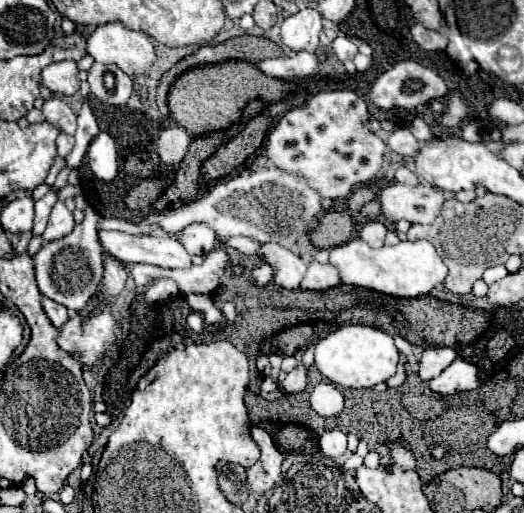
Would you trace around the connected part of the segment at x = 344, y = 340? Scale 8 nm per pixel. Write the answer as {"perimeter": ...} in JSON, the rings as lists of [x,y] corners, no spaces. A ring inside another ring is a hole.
{"perimeter":[[[344,325],[316,343],[316,365],[318,371],[332,383],[362,389],[384,383],[396,373],[398,349],[394,345],[394,339],[376,327]]]}

